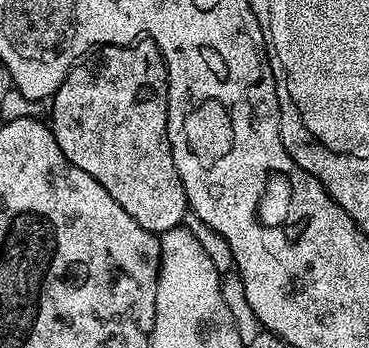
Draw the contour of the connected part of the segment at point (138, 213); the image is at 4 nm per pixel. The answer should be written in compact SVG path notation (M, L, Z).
M138 40L127 46L94 49L70 68L63 84L54 92L51 105L51 129L59 148L63 148L63 156L67 156L71 164L83 168L87 176L95 176L95 180L115 196L115 204L119 204L127 216L158 236L186 221L189 201L167 136L169 82L165 58L155 43Z

